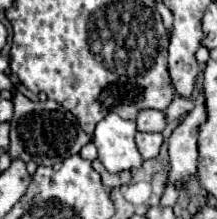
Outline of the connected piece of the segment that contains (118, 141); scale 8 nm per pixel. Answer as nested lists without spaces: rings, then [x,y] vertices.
[[[107,115],[99,121],[93,143],[99,151],[97,159],[109,173],[141,167],[143,159],[135,147],[135,121],[125,121],[119,115]]]

